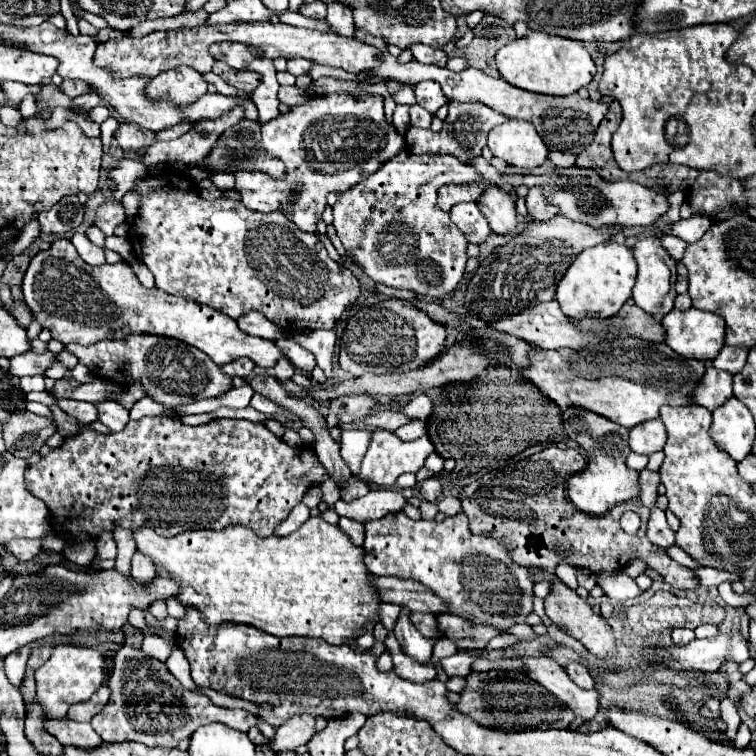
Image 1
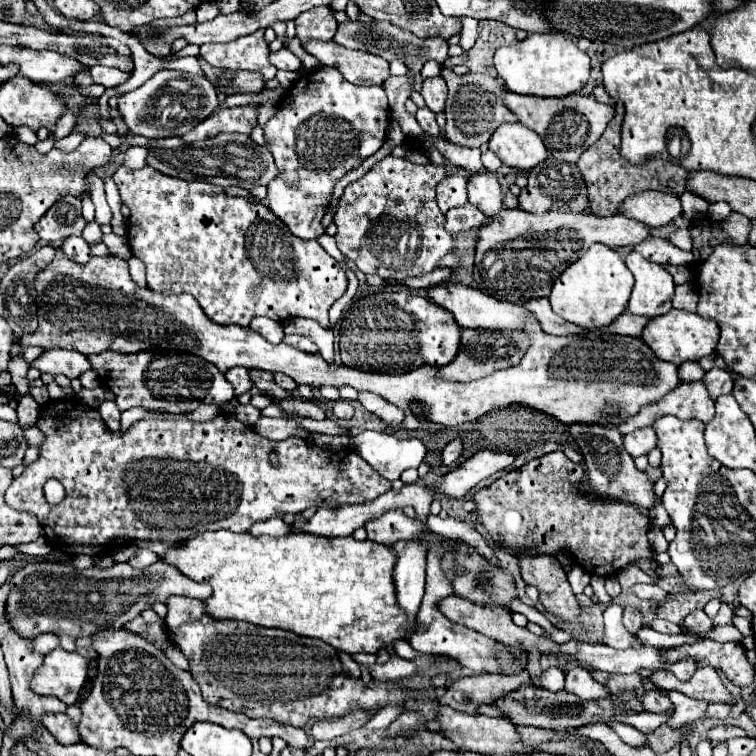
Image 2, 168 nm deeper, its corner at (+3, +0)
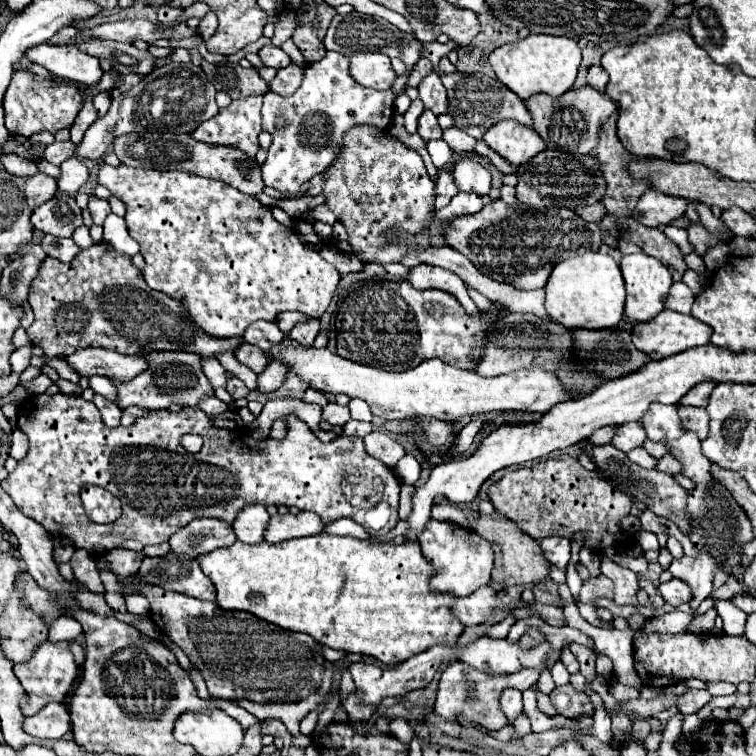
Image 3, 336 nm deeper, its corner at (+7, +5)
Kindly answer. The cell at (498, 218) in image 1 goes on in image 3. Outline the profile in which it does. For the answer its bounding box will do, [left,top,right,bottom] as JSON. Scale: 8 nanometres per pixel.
[451,157,491,197]

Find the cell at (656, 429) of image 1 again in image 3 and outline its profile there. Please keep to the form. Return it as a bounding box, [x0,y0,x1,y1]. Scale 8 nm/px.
[611,423,647,453]

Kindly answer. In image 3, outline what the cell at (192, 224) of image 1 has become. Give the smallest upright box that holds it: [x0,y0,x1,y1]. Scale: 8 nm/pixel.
[97,165,339,339]

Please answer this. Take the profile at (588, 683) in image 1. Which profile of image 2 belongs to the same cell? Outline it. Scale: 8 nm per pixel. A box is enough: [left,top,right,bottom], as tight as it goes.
[565,668,607,700]

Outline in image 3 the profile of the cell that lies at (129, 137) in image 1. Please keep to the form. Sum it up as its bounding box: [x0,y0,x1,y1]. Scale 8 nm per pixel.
[93,93,111,117]

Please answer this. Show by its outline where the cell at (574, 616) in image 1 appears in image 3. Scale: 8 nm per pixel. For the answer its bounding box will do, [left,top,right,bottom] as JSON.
[467,513,549,591]

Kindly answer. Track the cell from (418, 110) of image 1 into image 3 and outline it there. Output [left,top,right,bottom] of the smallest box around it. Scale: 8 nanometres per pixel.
[419,109,443,141]

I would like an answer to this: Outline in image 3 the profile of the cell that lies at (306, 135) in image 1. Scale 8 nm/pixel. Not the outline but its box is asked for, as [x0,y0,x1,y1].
[261,51,393,197]

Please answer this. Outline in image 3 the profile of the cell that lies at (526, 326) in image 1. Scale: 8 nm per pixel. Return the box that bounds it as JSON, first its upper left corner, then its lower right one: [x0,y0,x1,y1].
[407,265,477,315]

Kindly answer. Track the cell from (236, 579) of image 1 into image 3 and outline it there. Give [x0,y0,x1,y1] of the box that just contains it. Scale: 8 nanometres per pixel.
[197,533,465,665]

